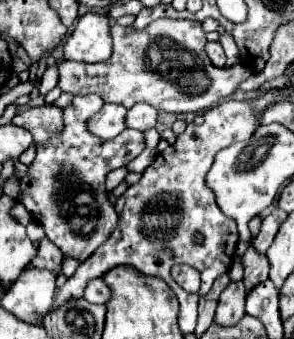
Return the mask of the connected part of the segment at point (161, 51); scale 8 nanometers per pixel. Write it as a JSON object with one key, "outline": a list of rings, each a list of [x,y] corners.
{"outline":[[[161,18],[145,26],[143,30],[123,28],[115,24],[111,28],[113,56],[99,64],[81,64],[63,60],[59,64],[59,88],[69,94],[97,94],[103,102],[123,104],[131,108],[137,102],[145,102],[165,112],[199,112],[215,106],[221,98],[231,96],[239,82],[247,80],[253,70],[239,68],[215,68],[205,54],[205,32],[195,20],[171,20]]]}

